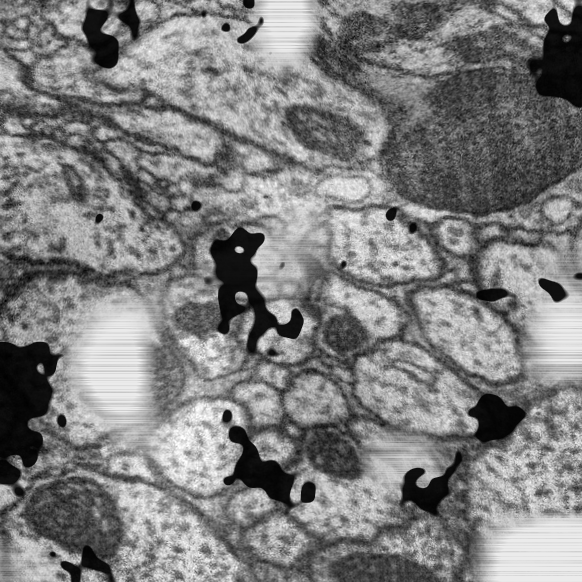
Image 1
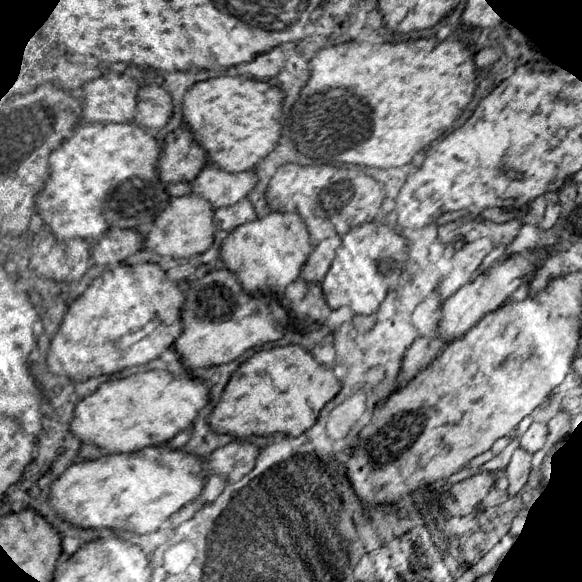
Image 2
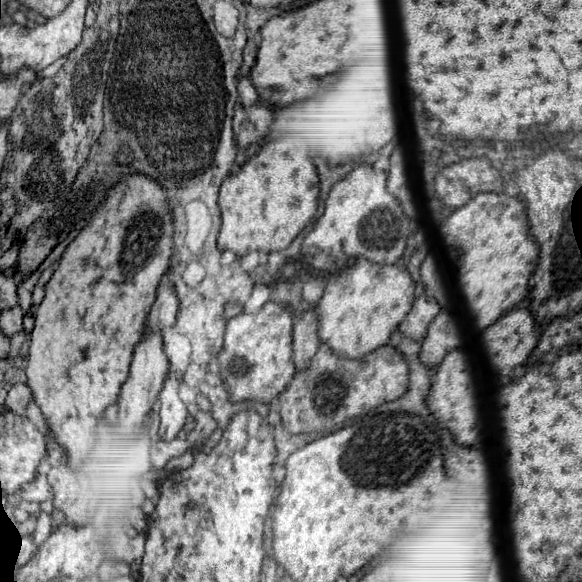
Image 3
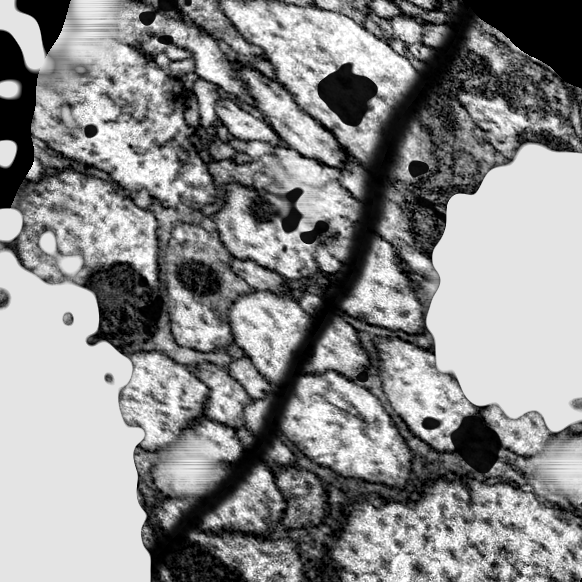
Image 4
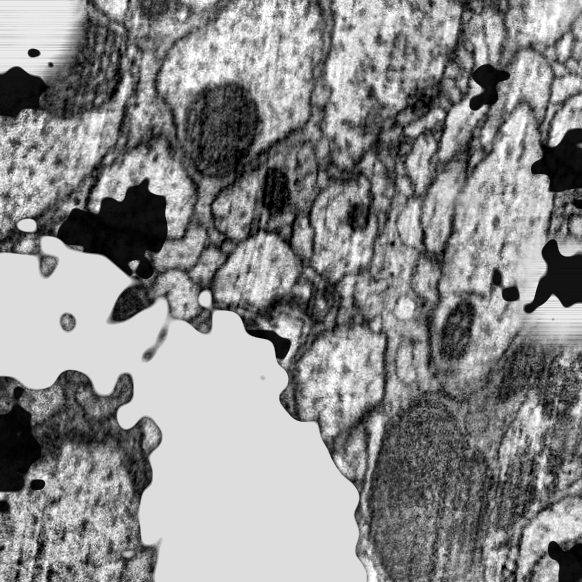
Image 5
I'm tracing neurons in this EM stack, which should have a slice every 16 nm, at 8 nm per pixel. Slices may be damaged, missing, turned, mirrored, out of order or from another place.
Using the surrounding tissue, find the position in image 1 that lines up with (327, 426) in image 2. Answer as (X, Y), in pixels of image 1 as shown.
(365, 194)

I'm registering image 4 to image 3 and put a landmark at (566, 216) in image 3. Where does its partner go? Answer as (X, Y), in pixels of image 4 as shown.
(232, 569)

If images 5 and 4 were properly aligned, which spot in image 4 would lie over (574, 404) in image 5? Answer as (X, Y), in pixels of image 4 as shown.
(490, 64)

